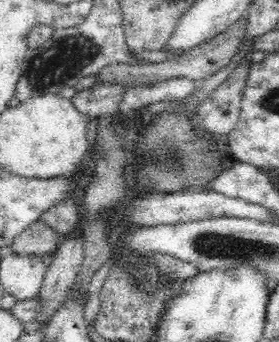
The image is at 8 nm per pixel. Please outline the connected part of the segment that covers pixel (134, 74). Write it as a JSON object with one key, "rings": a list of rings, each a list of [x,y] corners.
{"rings":[[[244,16],[241,20],[235,22],[235,24],[228,26],[222,33],[214,36],[208,43],[197,45],[193,47],[192,50],[183,52],[183,54],[179,54],[179,56],[175,56],[169,60],[149,63],[148,65],[129,65],[125,63],[109,64],[109,66],[102,68],[98,72],[98,80],[132,84],[132,86],[139,87],[141,87],[141,84],[152,84],[156,81],[164,81],[175,77],[192,78],[193,80],[201,82],[212,74],[215,74],[217,70],[223,68],[226,64],[229,64],[229,60],[237,53],[239,42],[244,40],[246,26],[247,17]]]}

